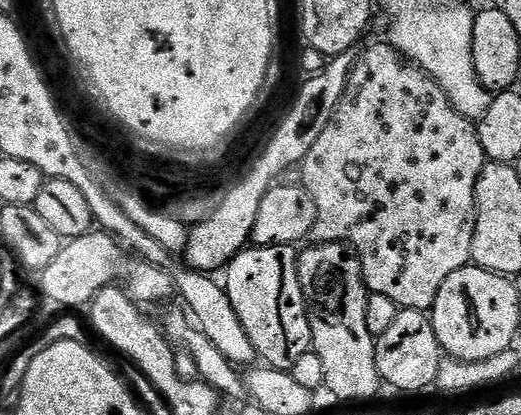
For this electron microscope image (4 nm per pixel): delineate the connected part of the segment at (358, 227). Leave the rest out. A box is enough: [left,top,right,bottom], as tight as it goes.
[301,44,485,311]

